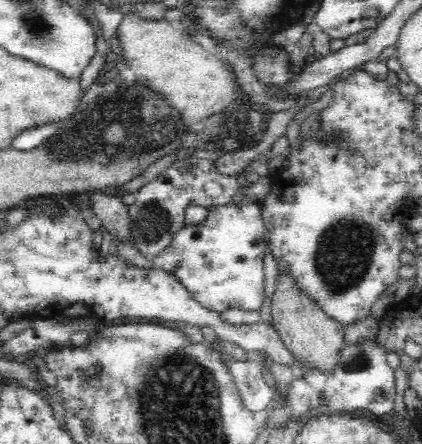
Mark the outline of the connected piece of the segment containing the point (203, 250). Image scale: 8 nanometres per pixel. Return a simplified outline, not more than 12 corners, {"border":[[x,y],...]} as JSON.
{"border":[[216,207],[152,258],[202,307],[260,311],[265,223]]}

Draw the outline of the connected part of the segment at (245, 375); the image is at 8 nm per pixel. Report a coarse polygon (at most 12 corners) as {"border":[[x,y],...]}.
{"border":[[222,361],[234,377],[244,406],[266,410],[273,392],[255,361]]}

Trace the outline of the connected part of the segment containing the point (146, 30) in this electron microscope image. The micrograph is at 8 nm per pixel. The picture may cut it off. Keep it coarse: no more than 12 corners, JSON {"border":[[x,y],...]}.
{"border":[[125,10],[130,73],[186,124],[220,112],[228,64],[186,30]]}

